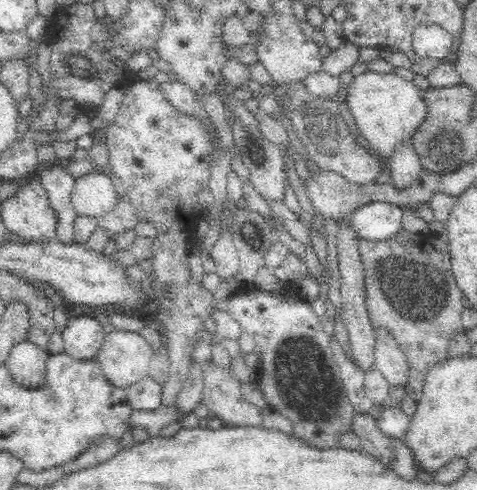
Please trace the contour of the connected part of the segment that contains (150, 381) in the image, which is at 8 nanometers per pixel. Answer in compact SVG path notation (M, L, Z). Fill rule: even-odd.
M150 375L127 386L130 394L130 404L135 410L156 410L164 405L163 384Z

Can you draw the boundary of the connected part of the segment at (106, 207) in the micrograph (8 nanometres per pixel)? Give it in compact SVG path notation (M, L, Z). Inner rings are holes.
M104 171L85 174L73 184L71 203L76 214L104 217L119 200L109 174Z

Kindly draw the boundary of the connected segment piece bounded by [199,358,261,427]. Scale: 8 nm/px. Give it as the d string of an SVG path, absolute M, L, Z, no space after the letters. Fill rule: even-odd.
M208 359L199 363L199 369L203 376L203 396L201 404L206 405L211 416L220 418L224 424L229 426L260 426L260 412L255 406L248 404L241 393L242 382L240 376L232 368L224 367Z

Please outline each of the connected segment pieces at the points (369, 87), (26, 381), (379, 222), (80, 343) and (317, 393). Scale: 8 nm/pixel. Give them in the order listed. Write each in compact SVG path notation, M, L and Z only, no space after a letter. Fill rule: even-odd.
M370 69L354 77L343 103L349 107L358 126L358 132L370 148L387 160L399 140L412 138L415 130L428 116L429 109L425 92L414 82L394 72L386 74Z
M26 341L14 345L6 363L14 381L33 389L45 380L48 357L47 352L40 350L33 342Z
M372 202L360 206L350 217L362 238L386 240L402 228L402 206L391 202Z
M86 316L70 318L62 332L64 352L75 361L94 361L102 346L102 325Z
M242 281L229 293L226 311L260 347L259 363L253 382L262 390L270 408L292 421L294 436L305 439L313 446L335 447L338 436L344 431L350 431L353 408L343 387L329 338L312 309L312 301L302 297L298 285L294 281L282 282L282 286L267 291L254 282Z

